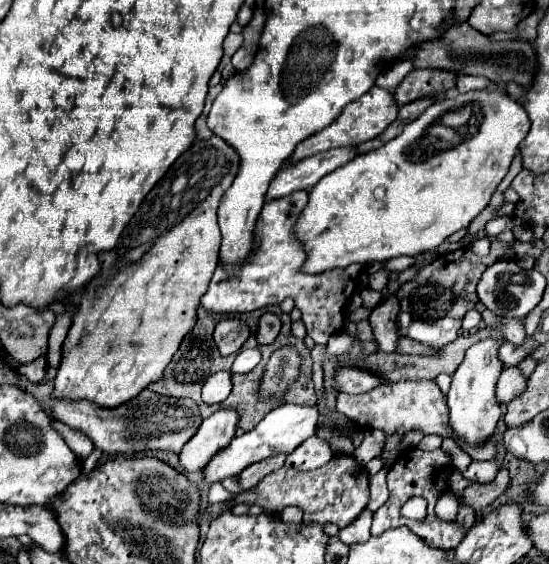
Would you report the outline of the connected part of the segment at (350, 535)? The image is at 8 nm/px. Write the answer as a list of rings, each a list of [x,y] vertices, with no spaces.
[[[367,509],[361,513],[359,521],[357,523],[351,523],[347,525],[347,529],[341,529],[339,531],[339,539],[347,545],[355,545],[355,543],[365,543],[369,541],[371,533],[369,533],[369,527],[371,527],[371,517],[373,513],[367,513]]]

